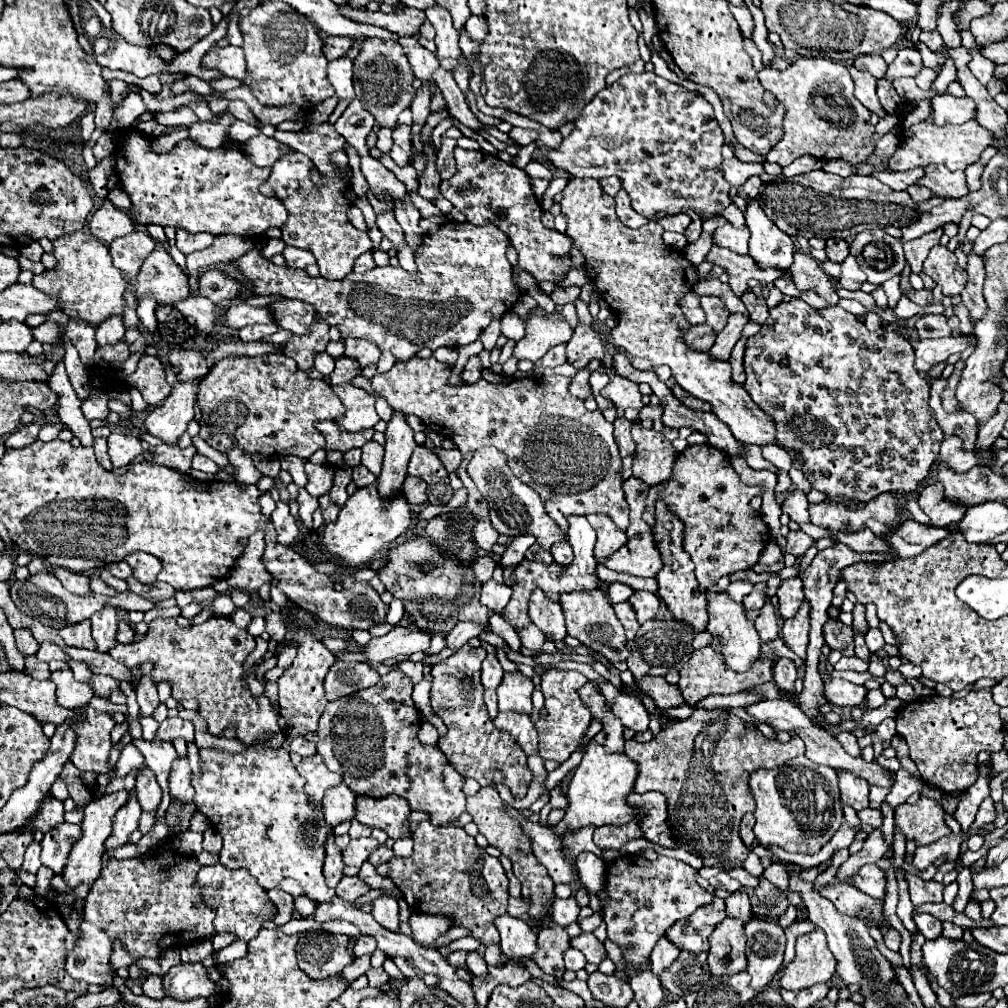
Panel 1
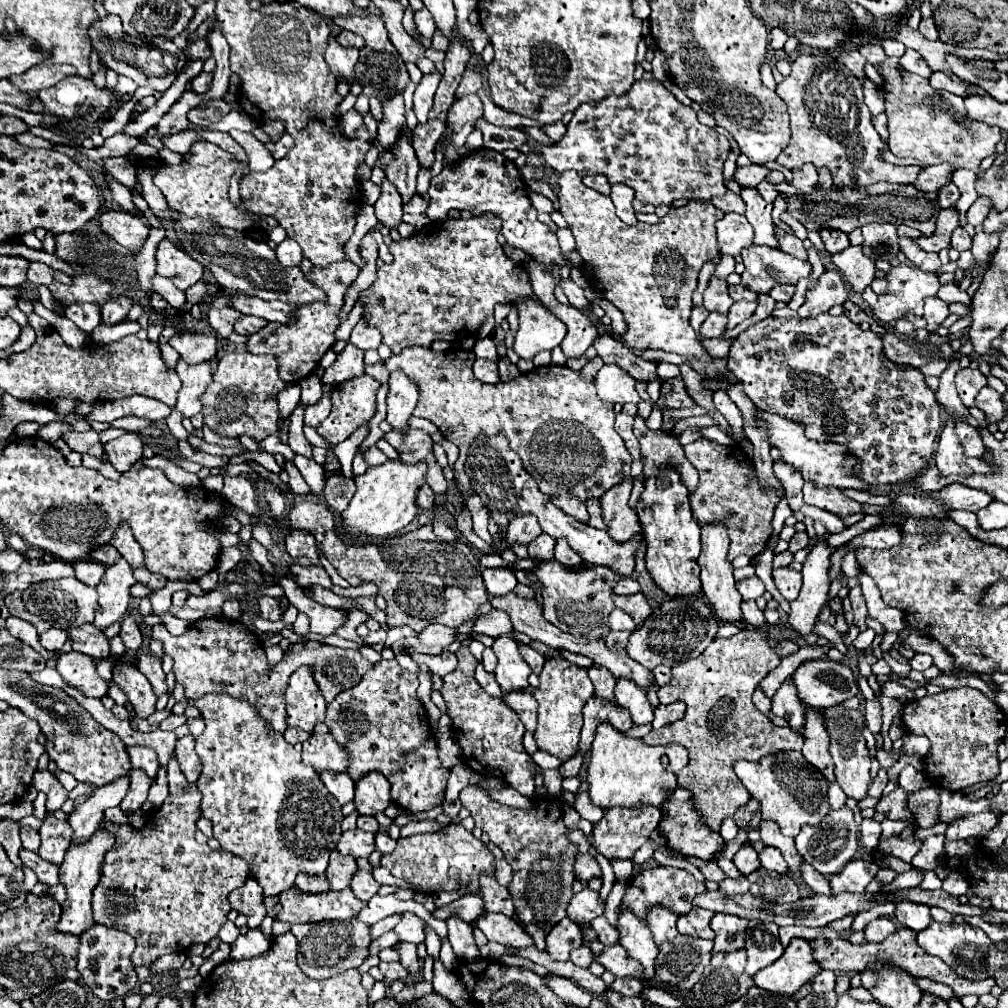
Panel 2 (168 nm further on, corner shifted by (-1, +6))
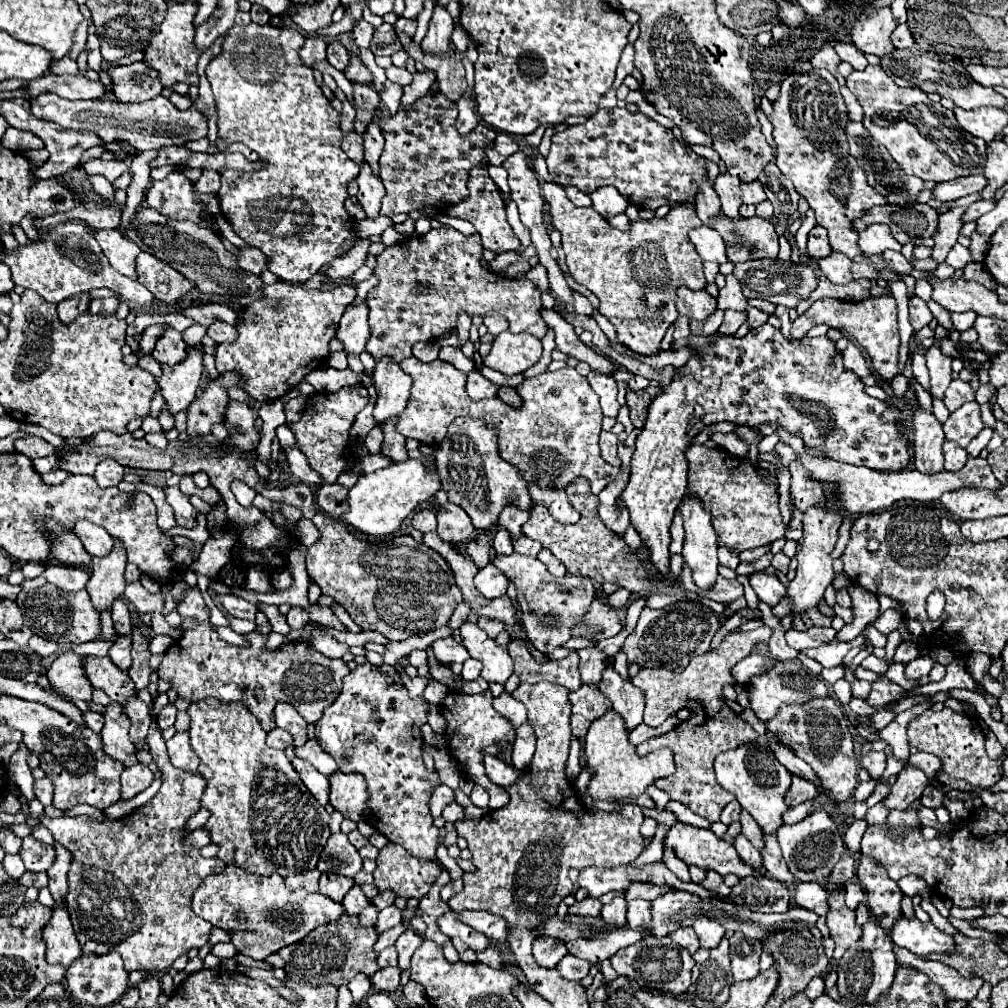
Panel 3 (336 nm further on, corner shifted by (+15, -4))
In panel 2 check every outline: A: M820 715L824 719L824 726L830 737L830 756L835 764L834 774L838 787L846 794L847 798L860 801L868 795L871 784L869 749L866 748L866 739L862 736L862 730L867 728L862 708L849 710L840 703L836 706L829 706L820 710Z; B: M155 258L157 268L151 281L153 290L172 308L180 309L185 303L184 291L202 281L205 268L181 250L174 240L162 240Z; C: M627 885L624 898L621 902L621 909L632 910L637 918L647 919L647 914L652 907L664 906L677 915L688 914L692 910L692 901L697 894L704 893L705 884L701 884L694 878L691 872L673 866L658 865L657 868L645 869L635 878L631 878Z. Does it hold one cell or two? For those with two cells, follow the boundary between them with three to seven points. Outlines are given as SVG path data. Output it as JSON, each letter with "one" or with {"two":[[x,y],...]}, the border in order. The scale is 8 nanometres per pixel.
{"A":"one","B":{"two":[[156,273],[167,277],[183,291]]},"C":"one"}

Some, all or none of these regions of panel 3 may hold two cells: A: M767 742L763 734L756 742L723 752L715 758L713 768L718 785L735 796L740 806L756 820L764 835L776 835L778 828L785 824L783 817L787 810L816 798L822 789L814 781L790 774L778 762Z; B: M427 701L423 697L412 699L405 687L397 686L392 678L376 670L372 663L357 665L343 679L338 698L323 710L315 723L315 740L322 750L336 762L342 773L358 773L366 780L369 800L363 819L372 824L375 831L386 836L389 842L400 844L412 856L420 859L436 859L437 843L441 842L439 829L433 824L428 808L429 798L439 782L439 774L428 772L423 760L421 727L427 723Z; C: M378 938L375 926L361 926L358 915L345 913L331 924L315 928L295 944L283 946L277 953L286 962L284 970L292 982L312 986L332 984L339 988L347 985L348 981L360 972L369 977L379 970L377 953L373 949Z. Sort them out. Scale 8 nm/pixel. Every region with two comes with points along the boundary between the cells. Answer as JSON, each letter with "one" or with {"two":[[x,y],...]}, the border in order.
{"A":{"two":[[793,775],[785,795],[786,804],[789,807]]},"B":"one","C":"one"}

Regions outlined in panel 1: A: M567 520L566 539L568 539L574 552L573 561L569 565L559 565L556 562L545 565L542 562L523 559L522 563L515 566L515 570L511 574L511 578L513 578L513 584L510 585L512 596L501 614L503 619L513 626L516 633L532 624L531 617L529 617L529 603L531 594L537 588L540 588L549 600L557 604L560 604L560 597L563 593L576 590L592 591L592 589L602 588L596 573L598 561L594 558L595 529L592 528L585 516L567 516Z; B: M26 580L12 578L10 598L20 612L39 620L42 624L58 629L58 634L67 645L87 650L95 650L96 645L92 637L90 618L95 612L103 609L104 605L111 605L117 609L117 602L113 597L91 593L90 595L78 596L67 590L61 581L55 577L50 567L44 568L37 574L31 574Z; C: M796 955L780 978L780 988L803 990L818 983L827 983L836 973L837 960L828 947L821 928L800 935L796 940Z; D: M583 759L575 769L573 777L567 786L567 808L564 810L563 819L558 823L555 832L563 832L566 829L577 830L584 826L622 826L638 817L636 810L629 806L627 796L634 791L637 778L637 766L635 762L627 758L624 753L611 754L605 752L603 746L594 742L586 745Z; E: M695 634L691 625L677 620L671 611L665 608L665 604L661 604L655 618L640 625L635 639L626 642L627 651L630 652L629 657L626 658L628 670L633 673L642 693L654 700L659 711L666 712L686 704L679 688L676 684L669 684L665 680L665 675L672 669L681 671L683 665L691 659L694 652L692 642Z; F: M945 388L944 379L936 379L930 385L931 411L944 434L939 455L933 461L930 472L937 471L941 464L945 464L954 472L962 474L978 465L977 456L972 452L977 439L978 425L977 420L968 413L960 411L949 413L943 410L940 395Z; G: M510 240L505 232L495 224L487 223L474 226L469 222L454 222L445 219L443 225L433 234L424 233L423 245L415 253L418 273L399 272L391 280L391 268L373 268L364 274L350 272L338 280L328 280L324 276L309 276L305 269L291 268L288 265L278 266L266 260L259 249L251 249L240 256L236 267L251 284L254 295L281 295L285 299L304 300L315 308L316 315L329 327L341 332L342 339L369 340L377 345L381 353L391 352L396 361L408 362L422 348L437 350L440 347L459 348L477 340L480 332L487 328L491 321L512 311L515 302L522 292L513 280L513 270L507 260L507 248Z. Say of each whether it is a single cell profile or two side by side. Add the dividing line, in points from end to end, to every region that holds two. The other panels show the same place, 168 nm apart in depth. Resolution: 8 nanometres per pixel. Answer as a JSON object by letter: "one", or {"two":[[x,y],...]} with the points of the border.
{"A":"one","B":{"two":[[89,619],[83,619],[58,629]]},"C":"one","D":"one","E":{"two":[[664,677],[646,676],[637,683]]},"F":{"two":[[944,437],[955,435],[961,441],[961,444],[971,451]]},"G":"one"}

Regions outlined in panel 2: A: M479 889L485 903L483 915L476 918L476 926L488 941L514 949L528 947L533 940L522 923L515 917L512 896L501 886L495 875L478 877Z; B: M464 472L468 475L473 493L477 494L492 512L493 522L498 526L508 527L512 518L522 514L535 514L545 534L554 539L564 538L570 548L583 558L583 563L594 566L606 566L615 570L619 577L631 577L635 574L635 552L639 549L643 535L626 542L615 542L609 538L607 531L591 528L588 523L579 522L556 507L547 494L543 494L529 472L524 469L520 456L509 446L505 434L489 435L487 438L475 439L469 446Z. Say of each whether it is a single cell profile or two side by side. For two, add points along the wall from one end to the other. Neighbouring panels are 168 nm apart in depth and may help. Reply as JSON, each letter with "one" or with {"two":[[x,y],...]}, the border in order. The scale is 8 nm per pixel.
{"A":{"two":[[483,914],[486,912],[500,912],[514,917]]},"B":"one"}

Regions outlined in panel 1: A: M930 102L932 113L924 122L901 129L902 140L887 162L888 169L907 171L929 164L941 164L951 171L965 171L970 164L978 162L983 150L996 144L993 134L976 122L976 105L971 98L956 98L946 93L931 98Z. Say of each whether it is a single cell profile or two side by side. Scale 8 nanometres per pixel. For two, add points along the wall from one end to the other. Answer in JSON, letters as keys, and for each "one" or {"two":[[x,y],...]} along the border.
{"A":{"two":[[931,114],[931,120],[938,125],[945,123],[960,124],[971,118],[975,119]]}}

